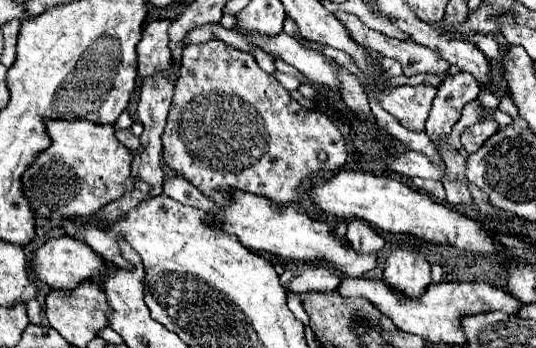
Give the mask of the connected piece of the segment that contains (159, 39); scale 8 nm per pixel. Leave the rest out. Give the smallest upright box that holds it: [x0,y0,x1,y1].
[137,19,171,77]

